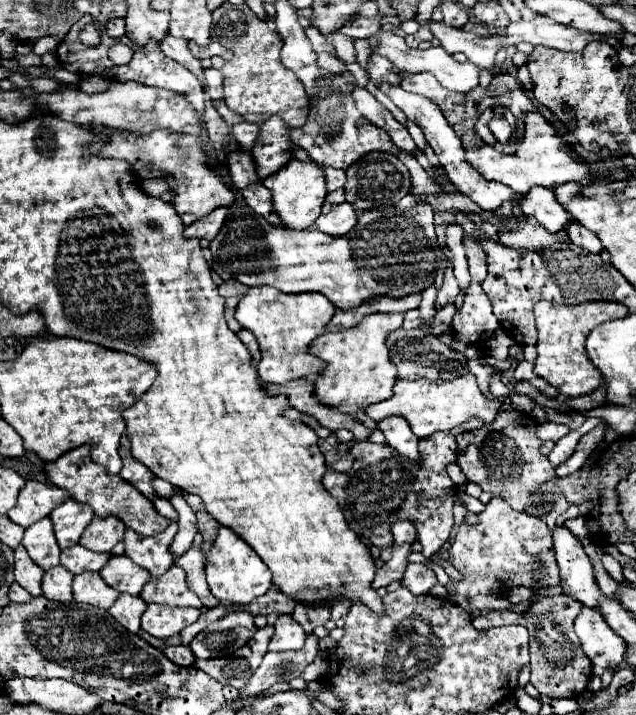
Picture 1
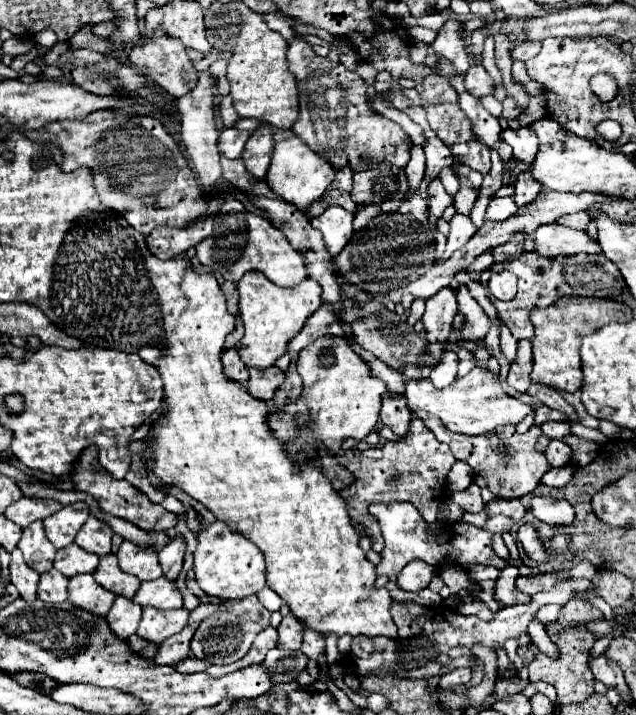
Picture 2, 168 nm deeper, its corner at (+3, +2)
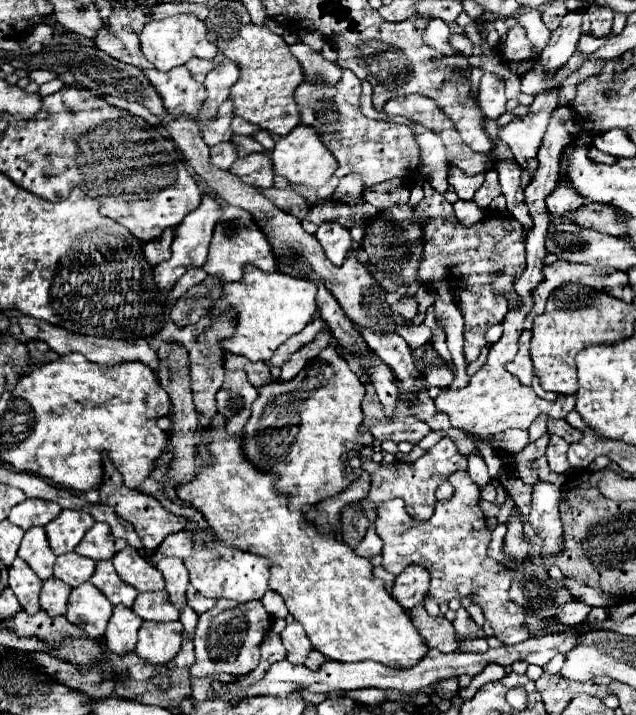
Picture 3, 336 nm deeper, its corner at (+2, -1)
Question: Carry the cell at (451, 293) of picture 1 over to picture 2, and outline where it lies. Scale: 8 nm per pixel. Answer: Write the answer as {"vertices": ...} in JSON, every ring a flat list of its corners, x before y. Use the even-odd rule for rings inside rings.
{"vertices":[[443,287,437,295,427,299,425,303,425,315,423,315,423,327,427,331,429,341,429,355,425,357,425,365,433,367,441,361,441,345,449,341,449,331,453,317,457,315,457,301,455,291,451,287]]}

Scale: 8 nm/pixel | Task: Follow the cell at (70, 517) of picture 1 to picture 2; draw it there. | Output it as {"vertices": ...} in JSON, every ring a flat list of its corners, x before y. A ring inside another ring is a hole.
{"vertices":[[83,501,65,505,59,513,53,513,51,517,47,517,43,521,49,541,57,549,63,549,63,547,71,545,75,535,77,535,77,531,81,529,81,525,87,521,89,515,91,515,91,511]]}

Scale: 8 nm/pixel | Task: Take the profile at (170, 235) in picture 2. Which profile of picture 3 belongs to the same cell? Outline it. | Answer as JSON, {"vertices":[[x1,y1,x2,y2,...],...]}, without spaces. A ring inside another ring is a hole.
{"vertices":[[168,228,168,230,166,230,162,236,158,236,156,240,146,242,146,244,142,246,146,262,148,262,150,266,156,266,158,262,168,260,168,258,170,258,170,244,172,244,172,240,174,240,174,230]]}

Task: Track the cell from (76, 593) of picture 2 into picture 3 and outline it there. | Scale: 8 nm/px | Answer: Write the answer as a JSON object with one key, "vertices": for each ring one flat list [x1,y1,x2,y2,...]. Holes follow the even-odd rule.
{"vertices":[[84,582,82,586,72,588,66,618,70,624,84,630,90,640,100,640,104,638,112,610,114,606,110,600,100,594,90,582]]}

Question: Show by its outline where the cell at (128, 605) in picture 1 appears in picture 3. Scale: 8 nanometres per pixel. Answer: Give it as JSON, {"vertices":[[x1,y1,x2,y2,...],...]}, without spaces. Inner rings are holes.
{"vertices":[[114,606,114,614,106,628,106,646,110,652,124,656,134,652,136,646,136,634,140,630,140,616,136,616,130,608]]}

